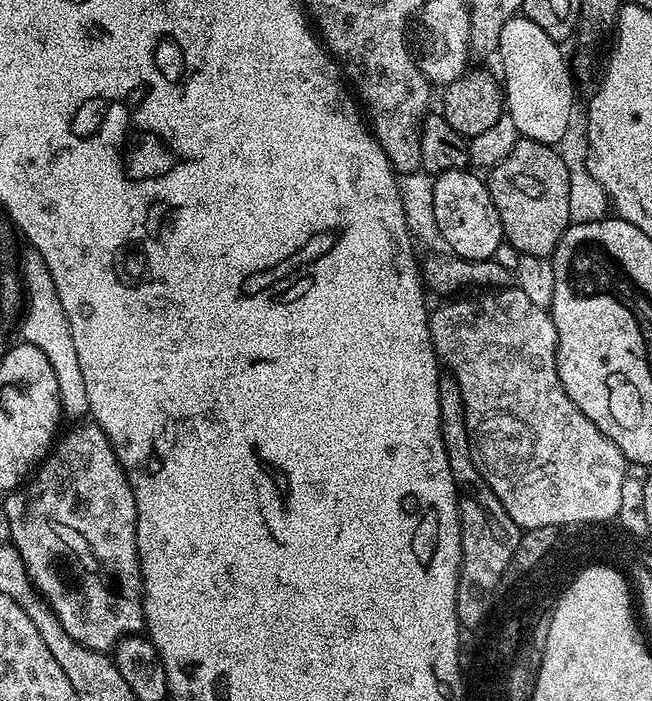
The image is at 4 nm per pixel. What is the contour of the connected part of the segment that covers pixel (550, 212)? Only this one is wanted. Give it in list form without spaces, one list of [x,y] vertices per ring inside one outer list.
[[[523,138],[506,158],[502,158],[502,162],[491,168],[486,176],[488,193],[494,202],[494,210],[498,210],[507,247],[512,247],[513,253],[551,257],[558,242],[564,237],[564,231],[570,227],[570,182],[566,162],[562,162],[559,151],[553,145]]]

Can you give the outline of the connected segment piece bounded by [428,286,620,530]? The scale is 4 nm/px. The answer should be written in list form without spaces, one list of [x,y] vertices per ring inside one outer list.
[[[515,286],[473,292],[476,292],[473,296],[460,294],[455,298],[445,299],[448,301],[437,312],[435,309],[431,313],[428,329],[432,335],[432,345],[439,363],[446,369],[447,375],[453,376],[458,382],[458,390],[462,390],[462,402],[466,410],[466,430],[470,438],[470,454],[474,458],[474,466],[478,466],[478,470],[482,474],[482,478],[486,478],[490,490],[494,490],[494,494],[498,494],[498,502],[502,502],[502,506],[506,506],[506,514],[510,514],[510,518],[514,518],[514,522],[521,530],[557,525],[558,522],[563,523],[565,520],[577,521],[595,518],[604,508],[603,505],[598,504],[590,506],[588,472],[590,472],[590,468],[602,468],[602,454],[620,451],[618,446],[614,446],[614,442],[610,442],[610,438],[606,438],[606,434],[602,434],[602,430],[598,430],[598,426],[594,426],[594,422],[590,422],[590,418],[586,418],[586,414],[582,414],[582,410],[578,410],[578,406],[574,406],[574,402],[570,402],[570,394],[566,394],[566,390],[558,378],[558,362],[556,361],[558,334],[549,309],[534,306],[534,302],[530,302],[530,298],[526,298],[526,294],[522,294],[522,290]]]

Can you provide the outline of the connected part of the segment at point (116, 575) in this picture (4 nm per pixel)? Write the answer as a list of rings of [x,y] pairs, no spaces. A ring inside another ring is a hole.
[[[80,422],[68,433],[61,435],[55,441],[54,450],[49,451],[46,459],[35,469],[34,475],[19,488],[11,489],[7,493],[8,497],[3,497],[2,502],[6,506],[6,518],[10,518],[11,543],[15,544],[18,554],[28,571],[37,592],[48,601],[52,613],[58,618],[62,630],[74,638],[82,646],[86,646],[92,652],[111,653],[115,649],[117,642],[123,636],[134,636],[145,631],[144,627],[144,597],[142,595],[142,585],[140,582],[140,559],[136,557],[136,499],[134,490],[130,486],[128,476],[125,475],[123,468],[116,461],[116,455],[112,453],[110,442],[106,438],[104,431],[94,422]],[[72,560],[81,560],[84,563],[84,572],[88,577],[80,576],[77,580],[52,580],[51,572],[64,572],[71,566]],[[101,568],[104,571],[105,584],[100,584],[96,576],[92,576]]]

